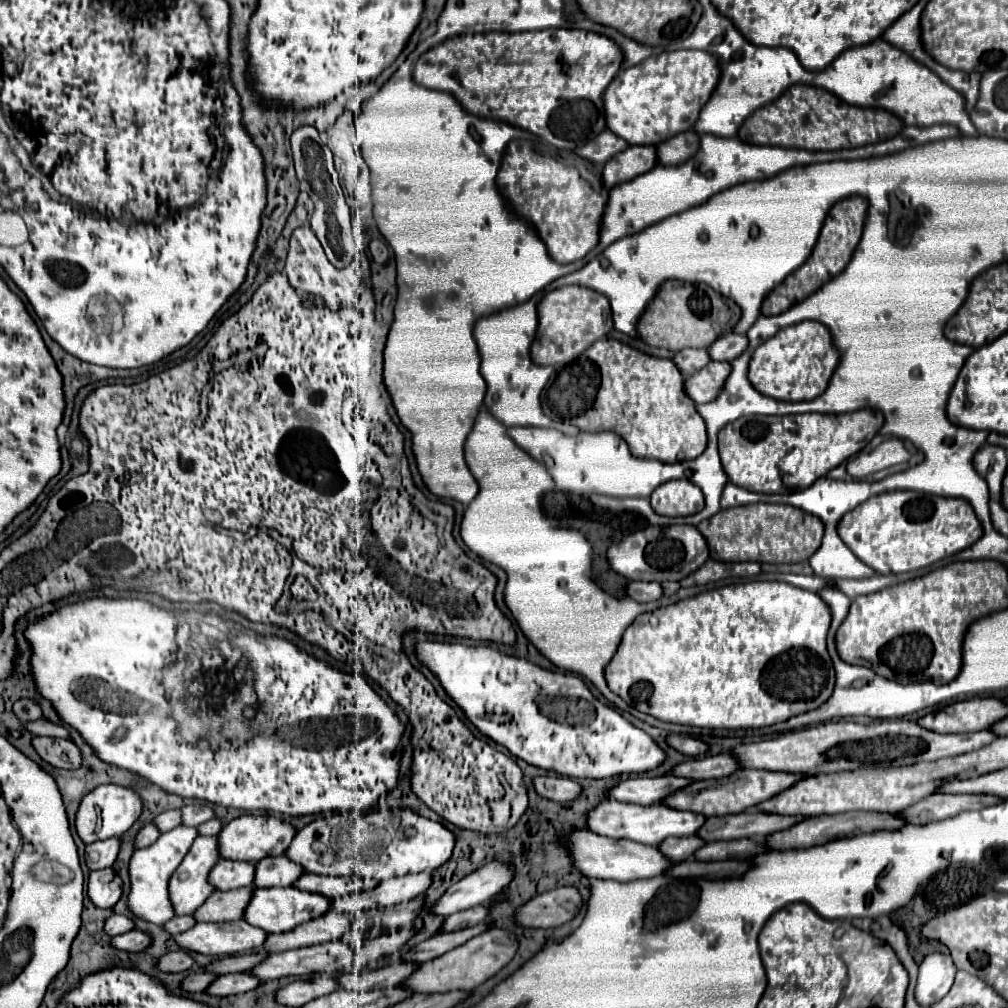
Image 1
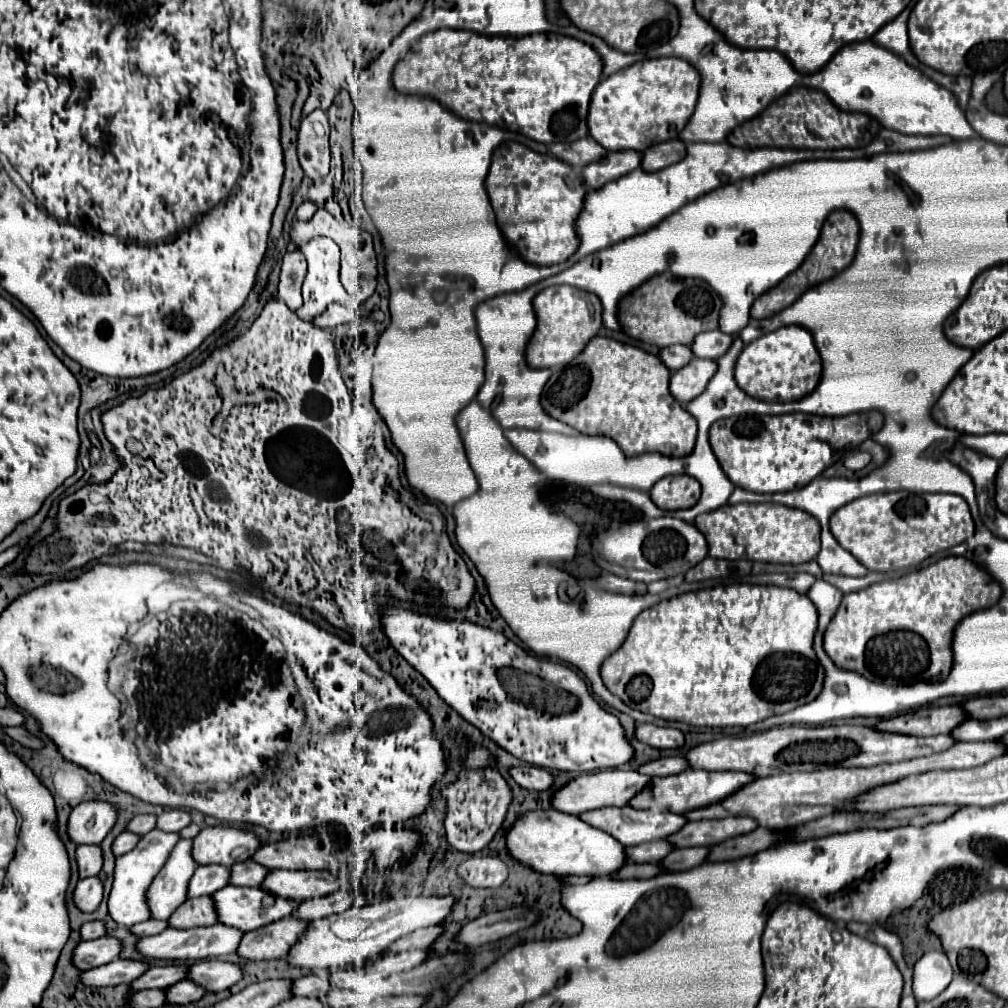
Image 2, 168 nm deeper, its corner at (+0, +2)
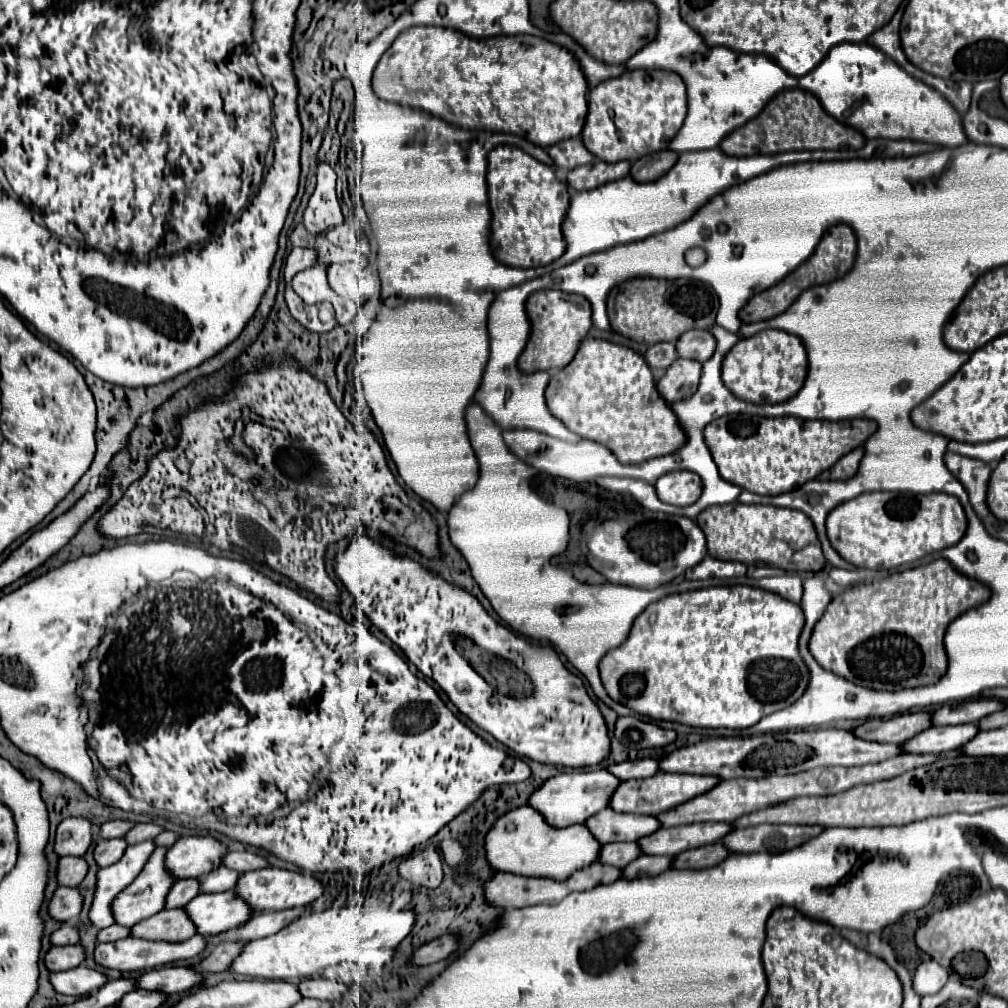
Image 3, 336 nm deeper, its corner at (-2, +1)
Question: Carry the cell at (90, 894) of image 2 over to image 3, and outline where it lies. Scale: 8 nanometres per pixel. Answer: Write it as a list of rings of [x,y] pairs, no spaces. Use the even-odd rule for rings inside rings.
[[[57,888],[49,902],[49,916],[57,922],[73,922],[77,920],[83,906],[83,898],[77,888]]]

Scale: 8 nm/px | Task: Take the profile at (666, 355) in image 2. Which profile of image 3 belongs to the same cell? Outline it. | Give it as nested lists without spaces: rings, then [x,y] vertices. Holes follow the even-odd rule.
[[[657,342],[653,346],[647,348],[645,352],[645,360],[651,366],[651,372],[657,376],[657,372],[663,372],[671,366],[671,362],[677,360],[677,352],[675,352],[675,344],[671,342]]]

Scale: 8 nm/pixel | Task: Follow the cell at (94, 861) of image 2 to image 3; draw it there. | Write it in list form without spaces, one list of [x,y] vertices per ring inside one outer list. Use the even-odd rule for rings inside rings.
[[[61,858],[57,864],[57,884],[59,886],[79,886],[87,874],[87,862],[83,858]]]

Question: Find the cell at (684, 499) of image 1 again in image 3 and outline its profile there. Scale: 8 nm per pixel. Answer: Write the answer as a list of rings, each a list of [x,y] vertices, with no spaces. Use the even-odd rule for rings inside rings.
[[[669,472],[657,480],[655,490],[659,500],[665,504],[689,506],[699,500],[703,482],[695,472]]]

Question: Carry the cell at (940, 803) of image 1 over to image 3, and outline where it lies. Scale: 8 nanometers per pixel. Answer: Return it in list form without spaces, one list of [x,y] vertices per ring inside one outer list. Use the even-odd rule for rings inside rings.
[[[759,824],[751,828],[733,830],[727,834],[723,846],[731,850],[731,854],[747,854],[747,852],[769,852],[777,854],[783,850],[791,850],[815,836],[813,826],[789,826],[789,824]]]

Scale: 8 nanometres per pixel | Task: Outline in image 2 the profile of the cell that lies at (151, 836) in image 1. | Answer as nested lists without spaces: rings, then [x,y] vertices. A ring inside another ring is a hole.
[[[123,831],[117,839],[115,839],[115,843],[113,843],[113,853],[119,857],[119,855],[123,855],[123,853],[129,853],[129,851],[133,851],[135,849],[135,845],[141,841],[141,835],[137,835],[137,833],[131,833],[131,831]]]

